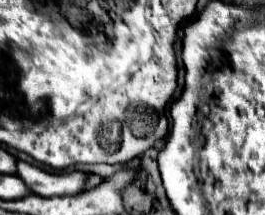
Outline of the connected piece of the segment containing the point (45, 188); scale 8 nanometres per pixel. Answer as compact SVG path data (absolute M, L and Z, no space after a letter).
M25 161L19 163L17 175L31 187L33 193L45 195L45 197L55 197L55 195L77 195L83 191L87 173L83 171L71 171L71 173L47 173L41 171Z

